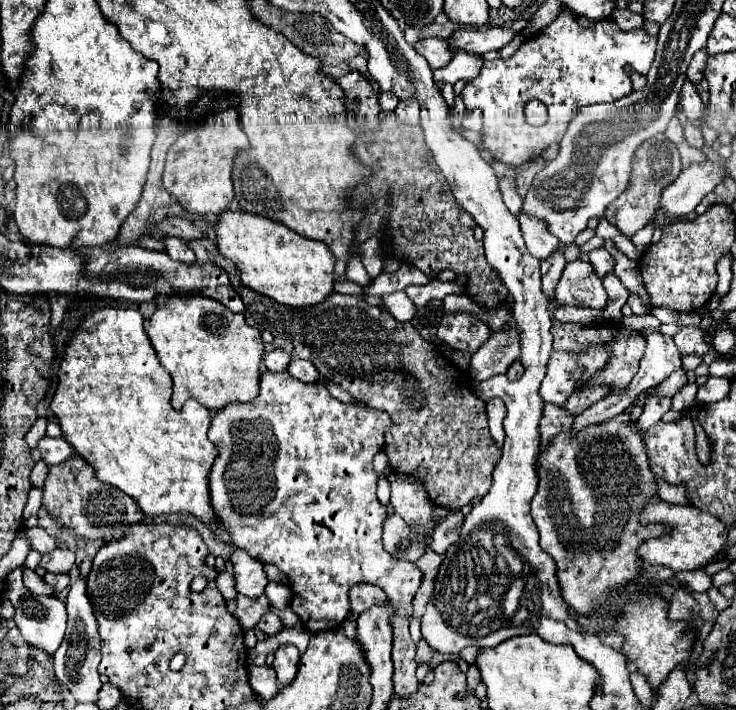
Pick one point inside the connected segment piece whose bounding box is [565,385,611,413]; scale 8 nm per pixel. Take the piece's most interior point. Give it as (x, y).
(580, 400)

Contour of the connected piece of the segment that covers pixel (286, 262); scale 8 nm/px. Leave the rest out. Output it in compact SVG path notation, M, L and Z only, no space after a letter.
M239 209L219 215L215 235L219 253L237 265L241 283L281 305L313 307L333 293L335 255L323 241L307 239L281 223Z

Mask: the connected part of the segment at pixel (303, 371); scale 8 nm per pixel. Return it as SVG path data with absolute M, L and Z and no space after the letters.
M293 359L289 369L287 369L295 379L303 381L303 383L313 383L319 381L321 375L319 371L315 371L315 365L311 361L301 361L301 359Z

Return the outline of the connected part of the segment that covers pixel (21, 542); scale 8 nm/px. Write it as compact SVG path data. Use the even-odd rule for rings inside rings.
M21 531L19 537L15 537L15 543L13 543L11 551L3 557L1 563L11 571L11 569L19 567L21 563L25 563L25 557L29 555L29 551L31 551L31 543L29 543L29 539L25 537L25 533Z

